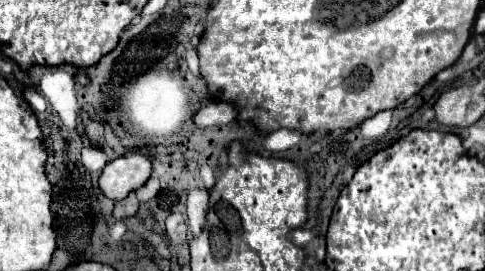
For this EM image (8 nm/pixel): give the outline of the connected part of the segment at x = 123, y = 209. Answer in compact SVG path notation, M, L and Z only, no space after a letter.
M131 192L127 198L115 202L115 210L113 210L113 216L117 220L123 220L123 218L129 218L129 216L135 216L139 210L139 200L135 198L135 192Z

